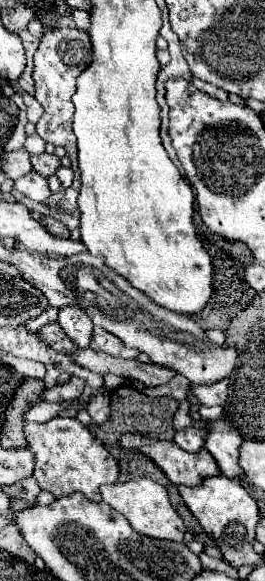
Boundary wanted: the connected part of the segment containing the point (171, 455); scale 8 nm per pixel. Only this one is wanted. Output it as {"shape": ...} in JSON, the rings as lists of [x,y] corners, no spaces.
{"shape":[[[122,435],[118,447],[126,453],[138,451],[152,459],[174,485],[198,485],[204,477],[220,475],[214,457],[206,449],[188,453],[174,441],[142,439],[142,435]]]}

